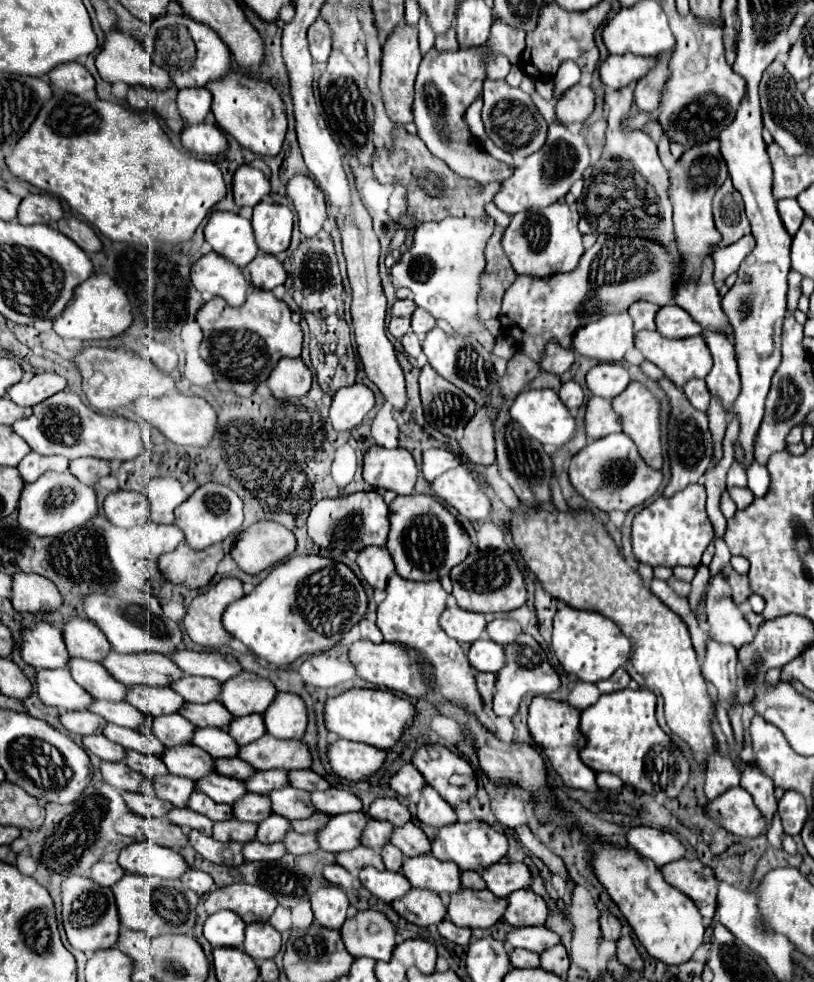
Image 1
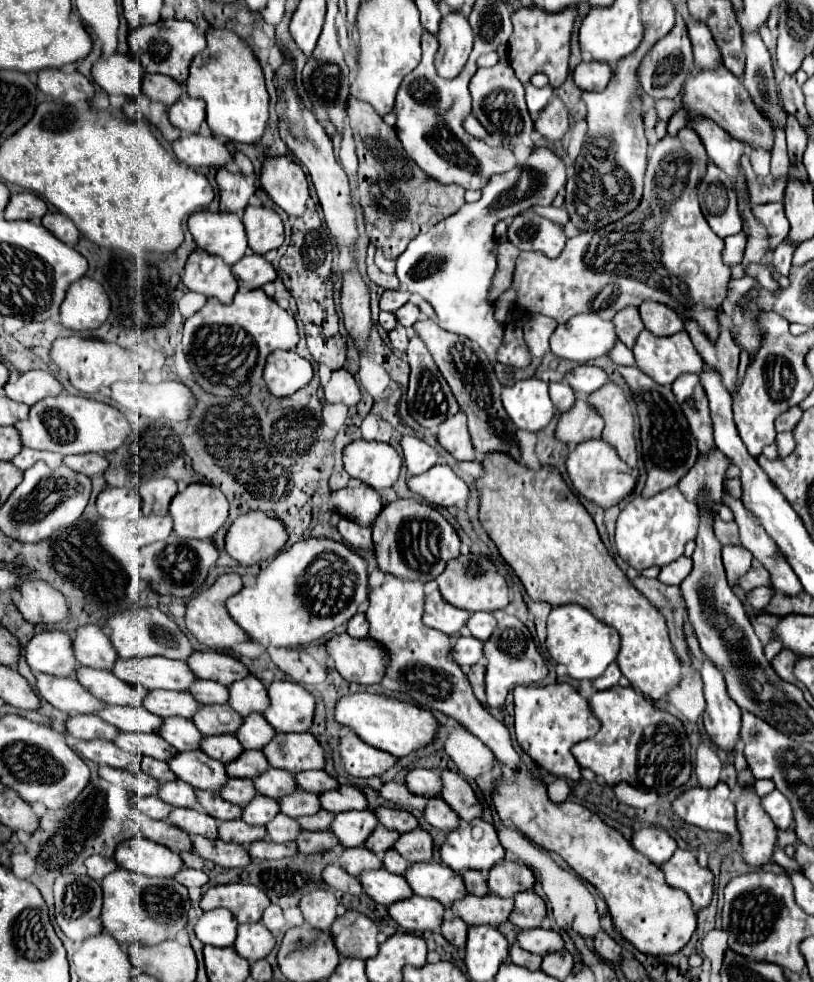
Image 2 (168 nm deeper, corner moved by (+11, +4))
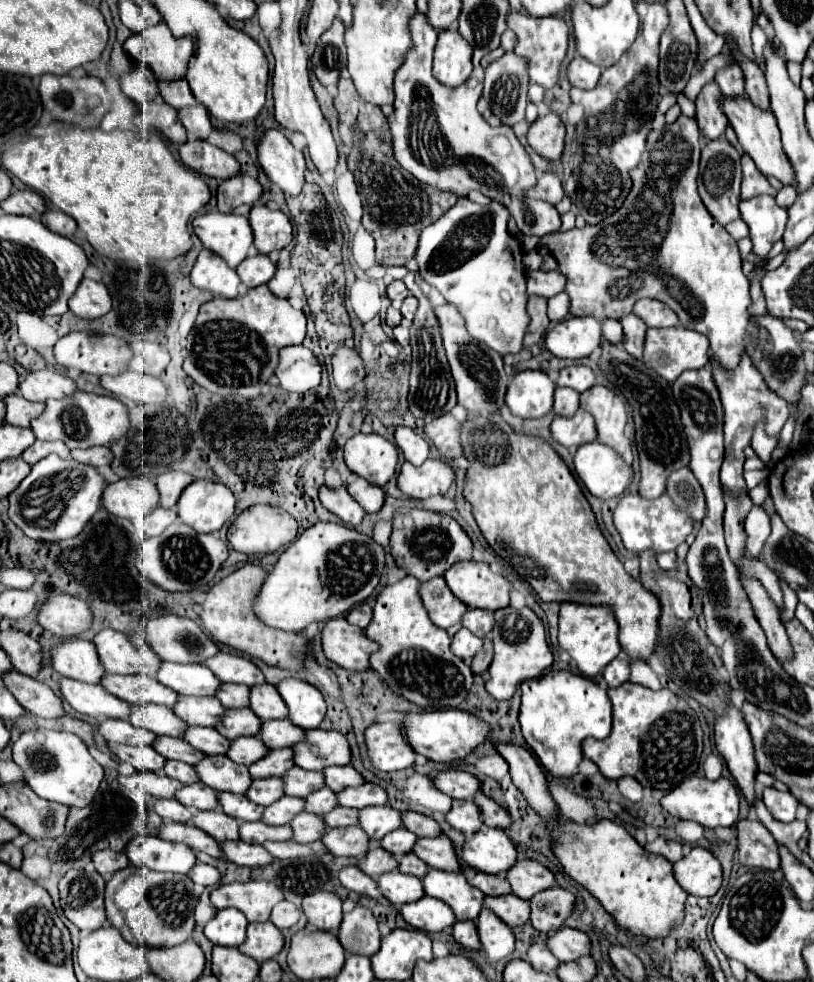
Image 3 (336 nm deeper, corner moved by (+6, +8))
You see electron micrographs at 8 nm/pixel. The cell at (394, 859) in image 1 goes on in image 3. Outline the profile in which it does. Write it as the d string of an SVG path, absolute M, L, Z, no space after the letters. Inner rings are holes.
M408 853L406 857L400 859L398 869L400 869L402 873L410 873L410 875L416 875L416 877L422 879L422 877L426 875L426 871L428 871L428 865L426 865L422 859L418 859L414 853Z

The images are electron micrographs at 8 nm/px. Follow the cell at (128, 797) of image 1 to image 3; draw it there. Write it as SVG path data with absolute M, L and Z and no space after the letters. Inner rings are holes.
M158 799L158 801L154 803L154 811L156 811L164 821L176 821L176 823L190 823L192 817L194 817L192 809L184 807L184 805L182 805L180 801L176 801L176 799L170 799L170 801Z

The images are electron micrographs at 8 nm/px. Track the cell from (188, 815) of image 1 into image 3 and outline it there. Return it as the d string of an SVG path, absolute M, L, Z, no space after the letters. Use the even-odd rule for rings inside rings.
M198 811L194 815L196 817L192 817L192 823L198 825L208 835L212 835L218 843L230 841L230 839L240 839L240 833L238 833L240 821L238 819L234 819L222 811Z

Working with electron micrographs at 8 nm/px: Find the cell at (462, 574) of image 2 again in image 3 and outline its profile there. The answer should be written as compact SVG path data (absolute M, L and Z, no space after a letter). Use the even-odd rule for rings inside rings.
M458 561L446 573L452 593L468 607L502 609L510 601L510 583L506 577L492 573L486 563Z

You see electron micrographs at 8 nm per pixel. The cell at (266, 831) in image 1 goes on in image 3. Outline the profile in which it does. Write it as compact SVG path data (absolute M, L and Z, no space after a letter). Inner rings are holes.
M300 813L298 817L294 817L294 821L290 825L294 829L294 841L298 841L298 843L318 841L326 833L324 819L318 815L312 815L312 813Z

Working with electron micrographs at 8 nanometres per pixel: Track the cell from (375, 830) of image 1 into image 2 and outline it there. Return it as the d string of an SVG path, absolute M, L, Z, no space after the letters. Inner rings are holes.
M377 825L375 831L367 837L365 847L367 847L369 851L381 855L381 853L385 853L385 849L391 849L391 847L393 847L393 843L397 841L397 837L399 837L397 831L387 829L385 825Z

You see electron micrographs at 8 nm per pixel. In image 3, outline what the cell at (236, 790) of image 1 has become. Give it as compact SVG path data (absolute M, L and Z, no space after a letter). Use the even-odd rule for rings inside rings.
M270 777L270 779L254 779L252 787L248 789L246 797L258 805L272 805L284 795L284 783L280 777Z

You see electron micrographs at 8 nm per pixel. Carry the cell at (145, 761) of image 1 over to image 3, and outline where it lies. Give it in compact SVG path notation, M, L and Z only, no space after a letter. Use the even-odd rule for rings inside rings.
M166 761L164 773L166 773L168 777L172 777L172 779L178 779L178 781L186 783L186 785L200 781L200 777L198 777L198 773L194 771L194 767L190 767L188 763L180 763L180 761Z

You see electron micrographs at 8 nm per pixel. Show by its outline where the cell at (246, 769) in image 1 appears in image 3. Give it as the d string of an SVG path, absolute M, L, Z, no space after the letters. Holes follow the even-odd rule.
M274 749L274 751L268 751L264 759L256 761L248 769L254 779L264 779L264 777L282 777L292 767L294 767L294 751Z

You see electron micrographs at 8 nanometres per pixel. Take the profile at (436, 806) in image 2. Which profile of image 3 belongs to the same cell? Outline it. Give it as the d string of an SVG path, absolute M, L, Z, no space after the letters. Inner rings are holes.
M454 801L450 813L446 813L446 819L454 829L466 835L478 833L484 827L480 819L480 809L474 801Z

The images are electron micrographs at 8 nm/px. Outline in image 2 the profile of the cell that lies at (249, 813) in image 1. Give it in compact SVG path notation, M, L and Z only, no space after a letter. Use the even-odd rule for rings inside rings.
M255 795L253 801L249 801L243 807L241 819L249 825L265 825L265 821L271 821L279 813L277 801L265 795Z

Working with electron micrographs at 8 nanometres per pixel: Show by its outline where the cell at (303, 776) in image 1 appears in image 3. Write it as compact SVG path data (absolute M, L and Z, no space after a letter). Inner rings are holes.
M352 765L328 767L324 769L324 775L326 775L326 787L330 787L336 793L340 793L346 787L358 787L364 783L364 777Z

